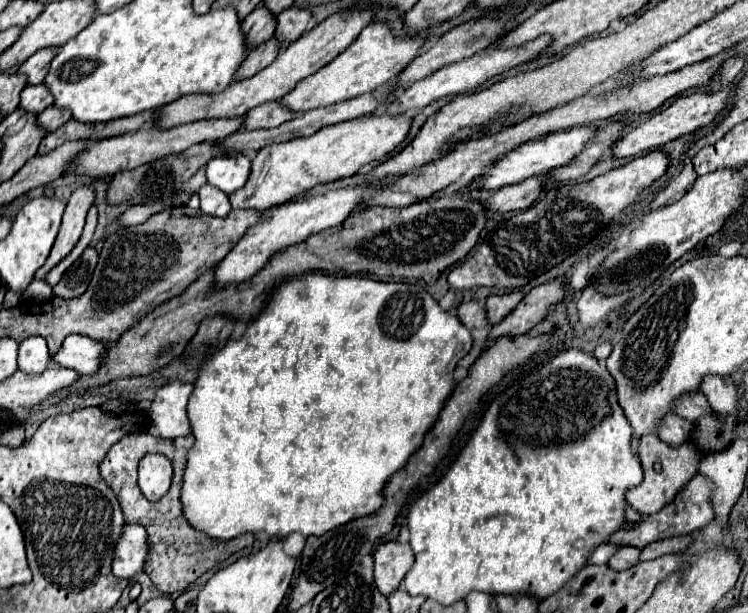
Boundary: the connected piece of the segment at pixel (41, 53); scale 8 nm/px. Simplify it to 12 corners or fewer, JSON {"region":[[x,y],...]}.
{"region":[[42,48],[32,54],[20,72],[28,84],[44,82],[58,48]]}

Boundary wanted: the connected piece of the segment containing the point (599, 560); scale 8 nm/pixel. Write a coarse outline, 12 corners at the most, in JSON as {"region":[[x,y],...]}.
{"region":[[600,544],[588,558],[588,564],[606,564],[616,548]]}

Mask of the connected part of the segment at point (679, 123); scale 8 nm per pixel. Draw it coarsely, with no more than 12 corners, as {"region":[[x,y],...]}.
{"region":[[730,90],[678,96],[612,144],[610,156],[658,150],[708,126]]}

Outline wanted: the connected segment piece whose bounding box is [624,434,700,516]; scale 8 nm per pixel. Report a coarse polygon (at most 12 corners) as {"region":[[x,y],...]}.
{"region":[[640,438],[644,480],[626,490],[644,516],[662,510],[698,474],[700,458],[684,442]]}

